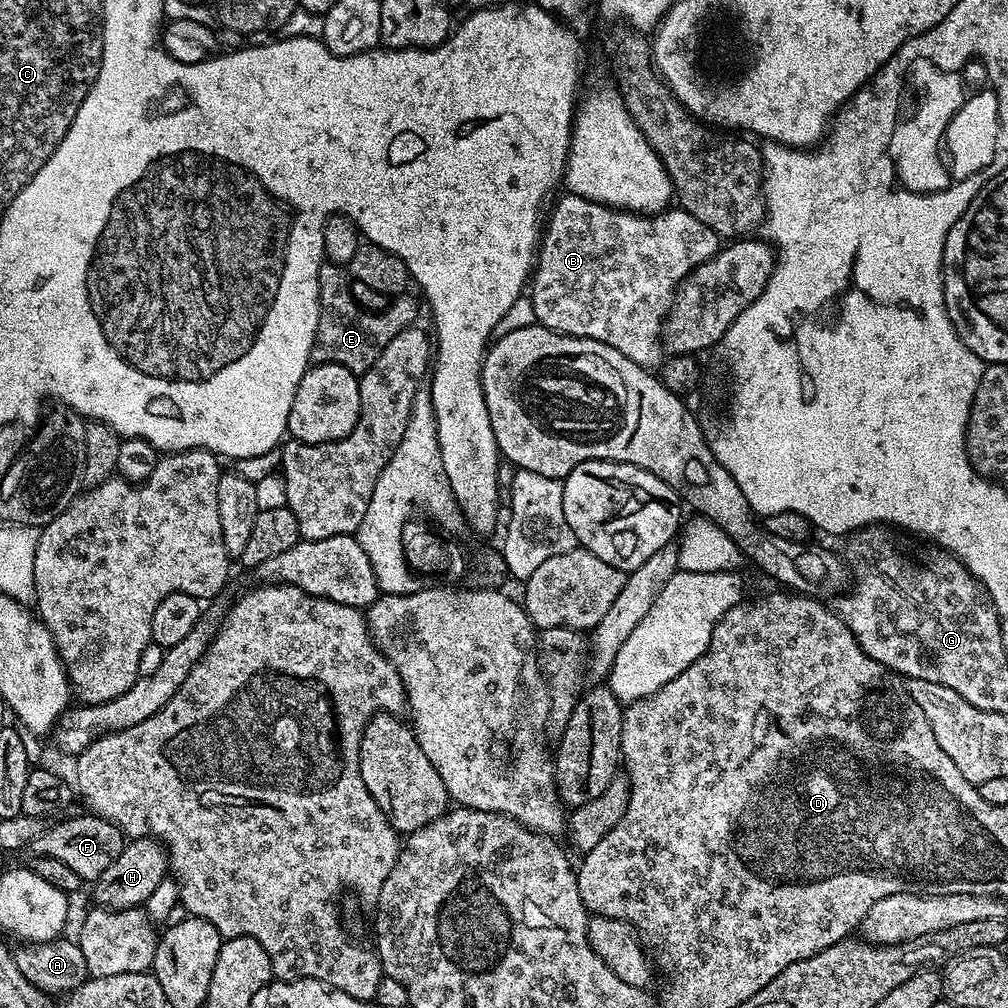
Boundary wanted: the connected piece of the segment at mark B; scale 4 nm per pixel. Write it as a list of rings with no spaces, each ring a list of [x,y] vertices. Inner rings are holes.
[[[564,194],[564,197],[553,206],[552,217],[549,220],[547,217],[546,227],[542,232],[542,243],[538,248],[538,259],[530,277],[530,296],[532,292],[532,312],[536,315],[533,316],[535,323],[541,324],[544,328],[554,330],[558,334],[606,342],[606,346],[614,346],[614,350],[626,354],[626,358],[638,362],[638,366],[649,370],[659,369],[662,361],[665,359],[665,349],[662,347],[664,325],[668,319],[668,313],[671,312],[672,306],[676,302],[676,293],[680,285],[684,283],[686,277],[695,268],[702,266],[712,256],[716,255],[721,247],[722,238],[718,233],[710,230],[710,226],[698,222],[698,218],[694,218],[679,206],[672,206],[665,211],[655,214],[641,214],[639,212],[623,212],[620,208],[609,208],[607,204],[590,202],[581,196]]]

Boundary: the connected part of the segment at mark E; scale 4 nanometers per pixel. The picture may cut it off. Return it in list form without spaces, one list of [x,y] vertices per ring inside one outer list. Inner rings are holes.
[[[323,263],[318,270],[318,302],[320,313],[316,323],[316,340],[312,343],[312,364],[337,364],[346,370],[363,374],[379,358],[380,352],[404,328],[417,323],[416,304],[411,295],[399,296],[390,307],[369,310],[360,307],[352,297],[347,271],[339,264]]]

